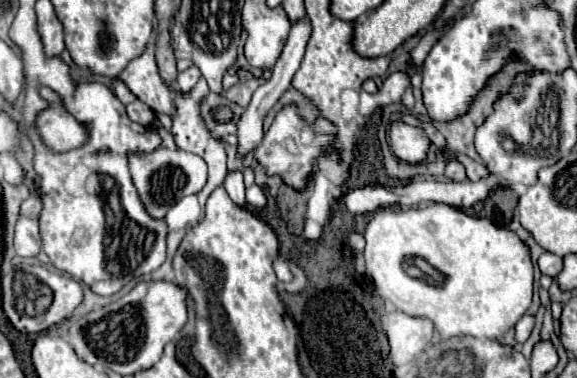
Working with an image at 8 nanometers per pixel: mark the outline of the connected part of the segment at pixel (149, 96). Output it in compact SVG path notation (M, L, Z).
M149 43L147 51L139 57L133 59L117 77L127 85L127 89L147 103L155 113L165 113L173 115L173 87L167 87L163 79L157 73L157 63L155 63L155 45Z

